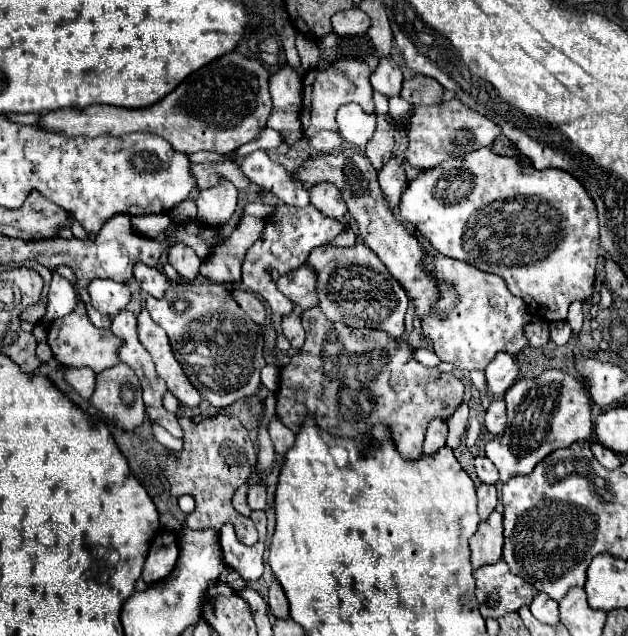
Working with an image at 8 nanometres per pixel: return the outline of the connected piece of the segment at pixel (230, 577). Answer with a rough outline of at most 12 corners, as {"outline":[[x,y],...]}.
{"outline":[[224,567],[218,579],[230,583],[234,591],[242,589],[246,581],[238,571]]}

